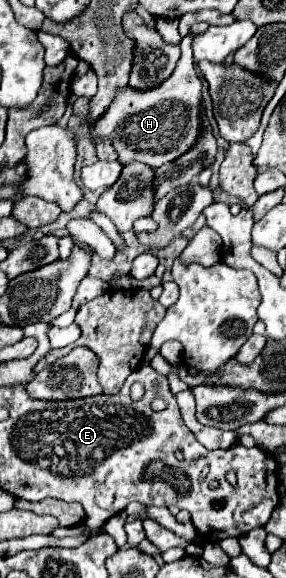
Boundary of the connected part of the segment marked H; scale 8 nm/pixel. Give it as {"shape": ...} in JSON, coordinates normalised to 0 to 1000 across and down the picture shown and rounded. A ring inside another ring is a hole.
{"shape":[[[685,38],[629,73],[629,104],[587,138],[552,145],[552,152],[524,152],[524,159],[469,159],[469,152],[413,152],[413,166],[399,166],[399,180],[343,204],[315,211],[315,170],[259,173],[259,197],[294,211],[287,218],[308,225],[315,246],[343,249],[343,242],[385,242],[399,260],[413,263],[420,284],[455,284],[455,277],[490,277],[524,291],[552,291],[573,280],[601,280],[636,263],[650,263],[692,235],[699,208],[692,208],[692,176],[699,176],[699,131],[685,121],[685,107],[671,97],[664,76],[678,73],[678,59],[706,59],[734,48],[720,38]]]}

